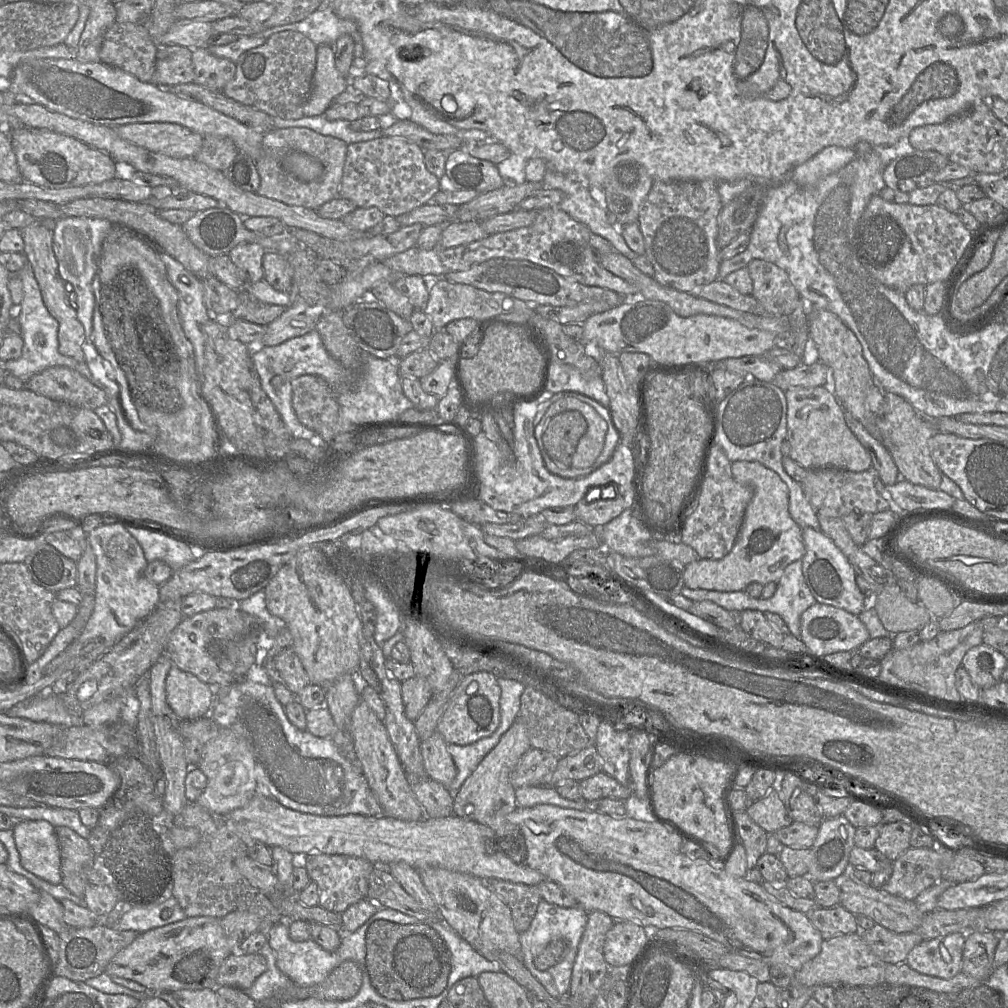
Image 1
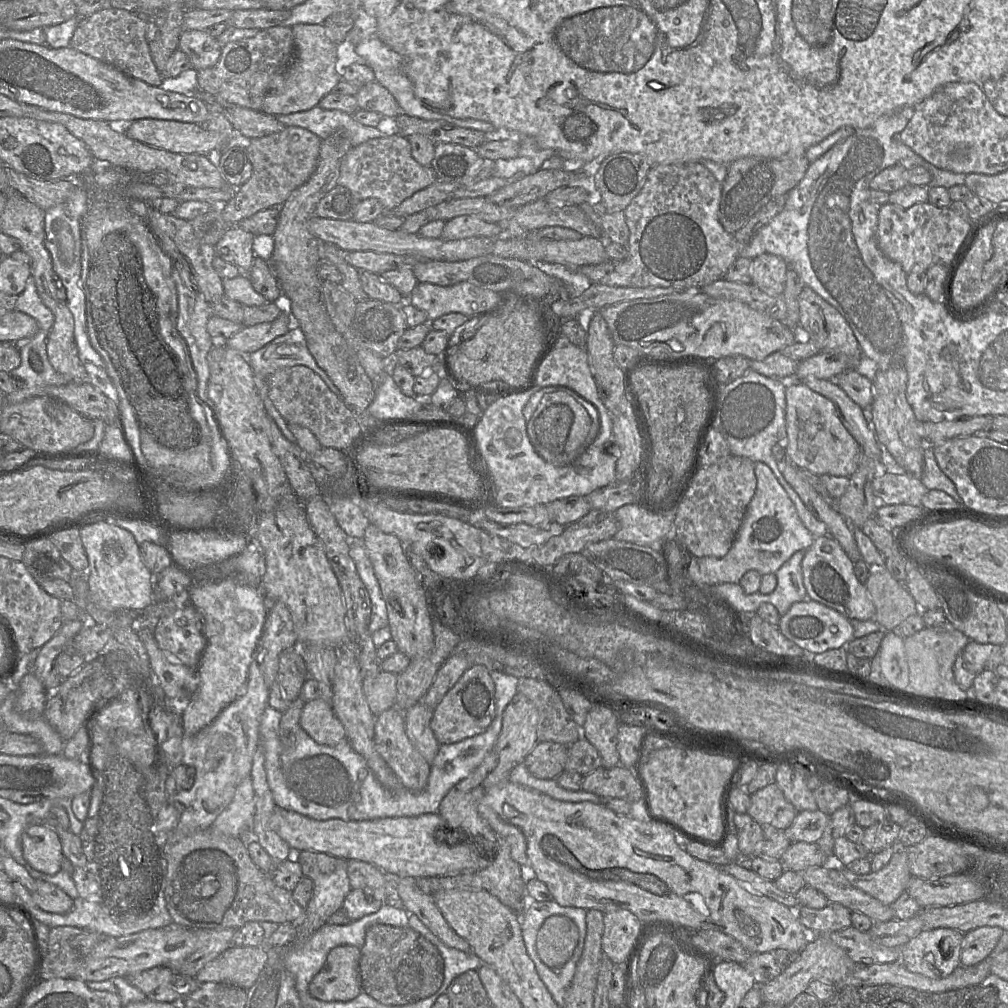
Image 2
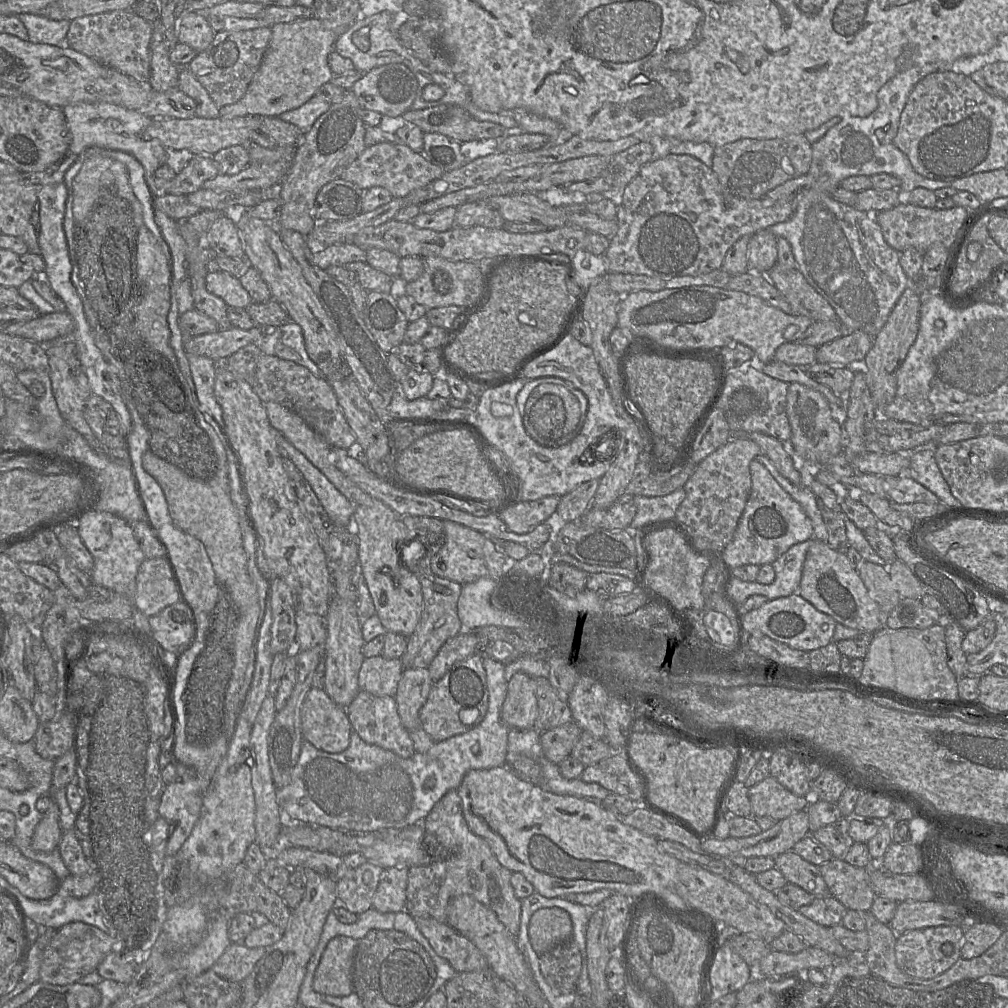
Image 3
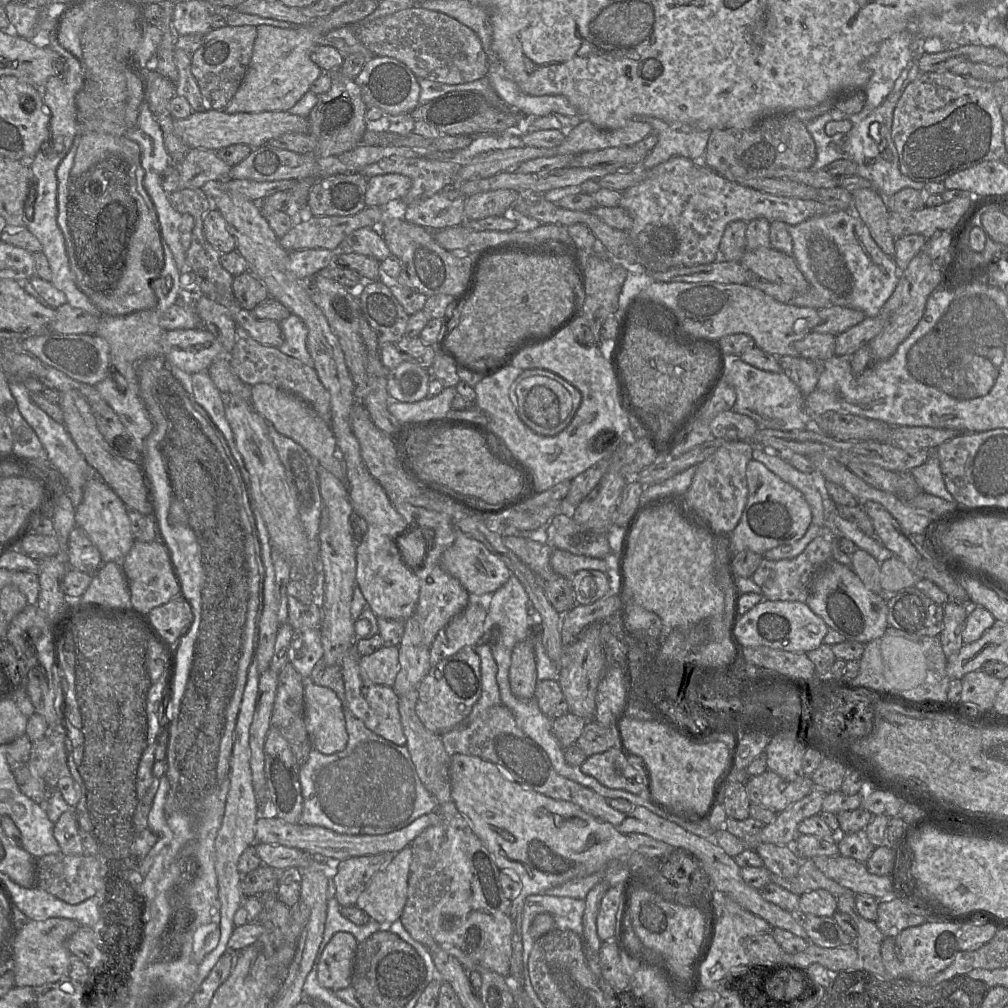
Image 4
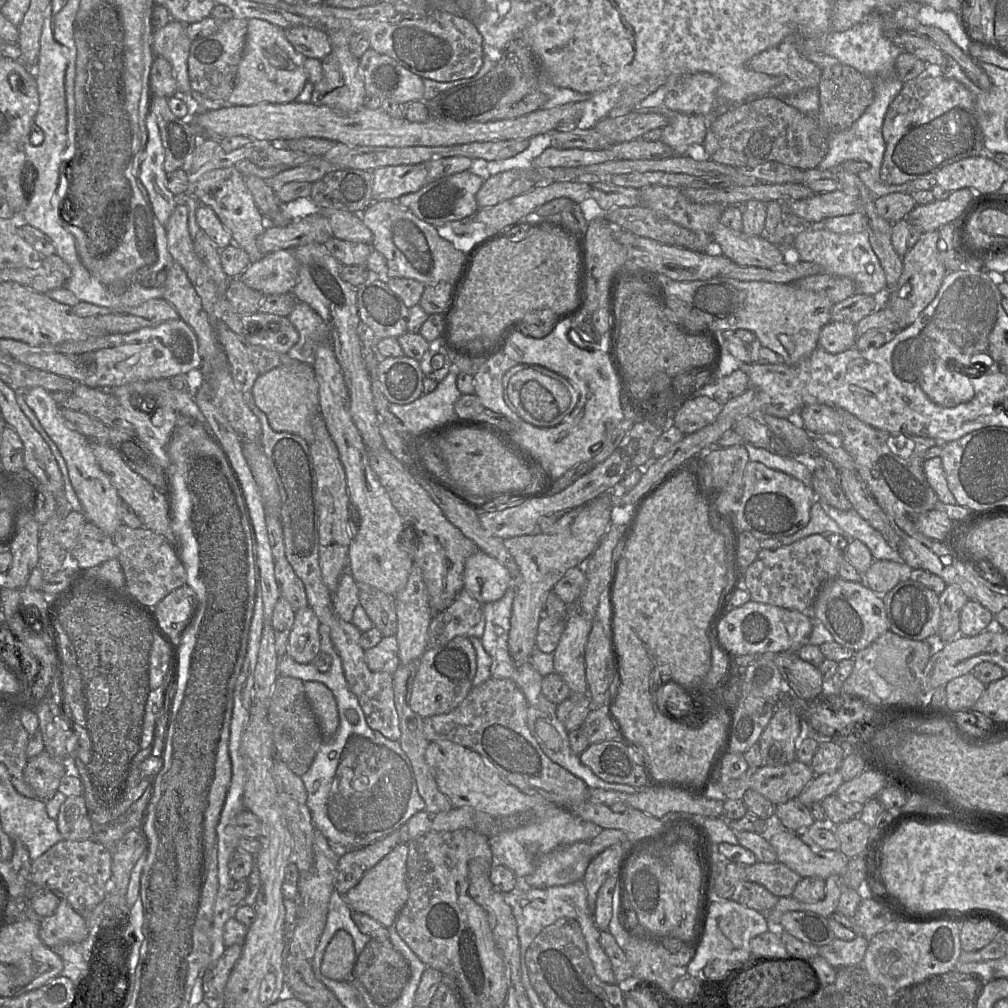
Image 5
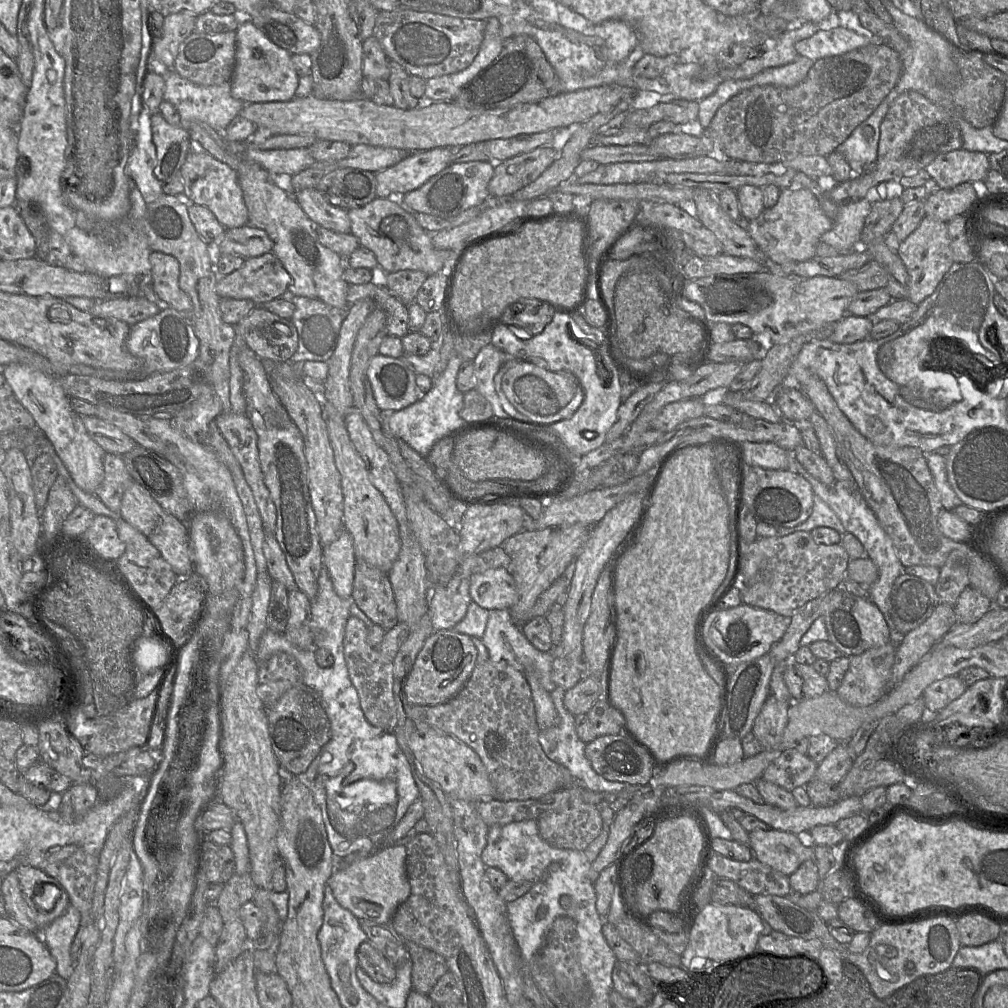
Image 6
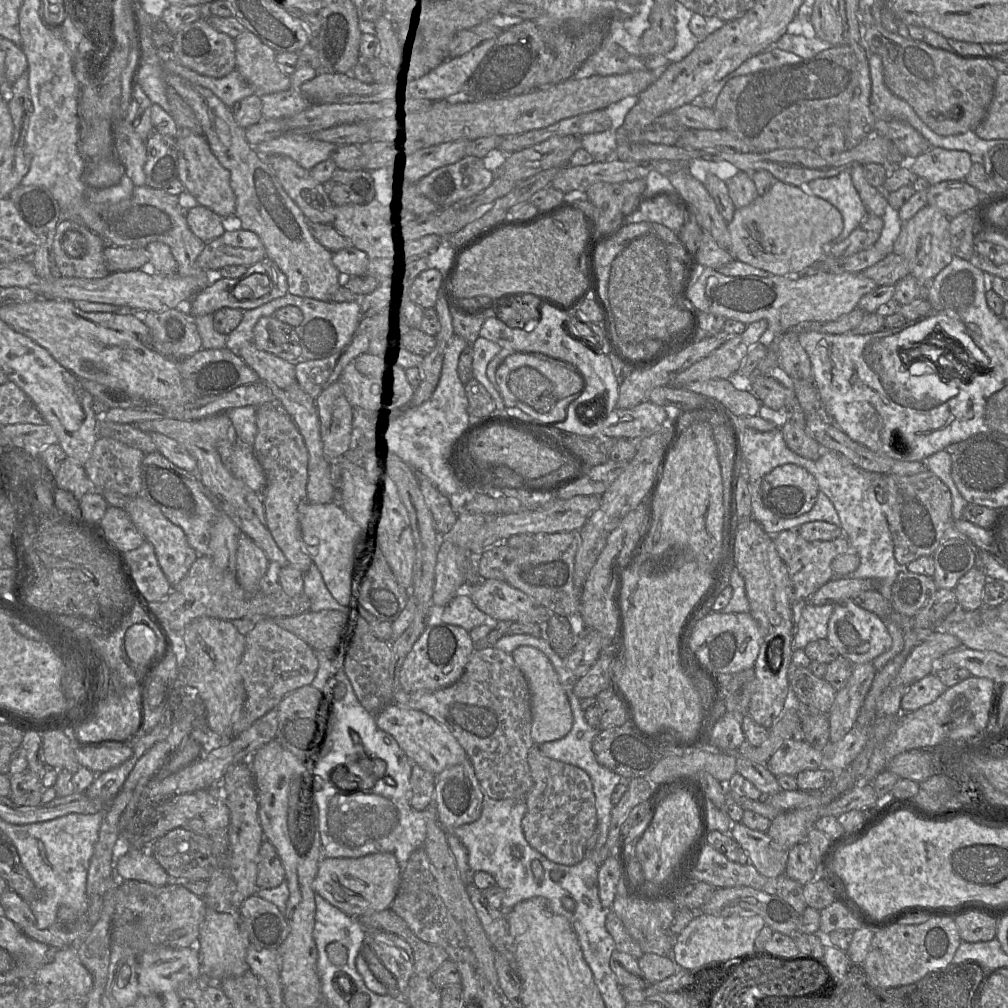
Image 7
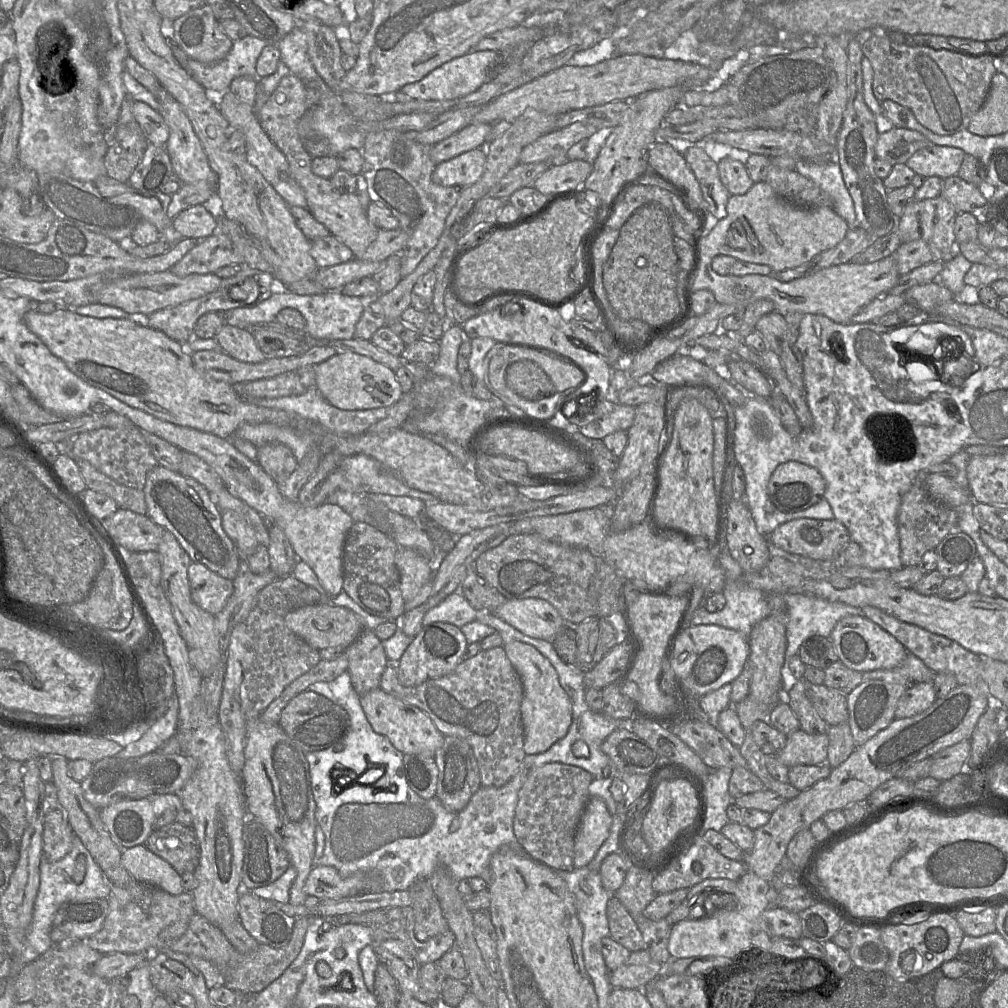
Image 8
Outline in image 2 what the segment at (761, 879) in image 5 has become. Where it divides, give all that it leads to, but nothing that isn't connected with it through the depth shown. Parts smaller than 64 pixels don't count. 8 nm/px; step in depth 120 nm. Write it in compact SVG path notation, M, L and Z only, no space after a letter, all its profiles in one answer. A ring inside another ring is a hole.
M898 845L888 864L877 872L858 875L847 867L840 869L853 887L885 905L892 905L906 891L908 881L912 877L906 848Z

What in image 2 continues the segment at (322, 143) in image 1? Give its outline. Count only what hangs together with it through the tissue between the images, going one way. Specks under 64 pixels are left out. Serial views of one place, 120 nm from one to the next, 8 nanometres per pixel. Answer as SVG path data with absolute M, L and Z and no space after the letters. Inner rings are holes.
M287 127L283 131L251 139L247 154L252 164L252 175L236 194L222 204L221 218L230 225L237 224L258 211L281 208L290 194L306 183L317 167L322 139L301 127Z

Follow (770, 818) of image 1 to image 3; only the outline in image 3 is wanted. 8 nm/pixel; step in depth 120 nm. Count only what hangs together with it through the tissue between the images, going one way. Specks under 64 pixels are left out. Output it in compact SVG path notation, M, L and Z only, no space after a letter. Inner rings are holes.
M772 776L748 788L748 798L753 817L771 817L775 820L806 810L811 801L810 796L793 794Z

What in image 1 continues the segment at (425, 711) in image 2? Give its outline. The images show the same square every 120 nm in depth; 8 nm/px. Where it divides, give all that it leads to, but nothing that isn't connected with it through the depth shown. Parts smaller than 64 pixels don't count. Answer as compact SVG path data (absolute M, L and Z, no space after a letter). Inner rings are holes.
M438 732L420 742L427 777L449 787L456 776L457 769L446 747L447 743Z

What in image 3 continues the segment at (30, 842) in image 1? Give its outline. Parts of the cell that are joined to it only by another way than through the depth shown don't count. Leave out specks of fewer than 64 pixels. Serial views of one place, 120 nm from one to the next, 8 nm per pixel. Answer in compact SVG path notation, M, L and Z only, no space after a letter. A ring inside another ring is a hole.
M53 803L49 809L43 813L43 818L36 826L31 840L31 846L34 850L51 852L58 848L62 835L59 815L60 810L57 803Z

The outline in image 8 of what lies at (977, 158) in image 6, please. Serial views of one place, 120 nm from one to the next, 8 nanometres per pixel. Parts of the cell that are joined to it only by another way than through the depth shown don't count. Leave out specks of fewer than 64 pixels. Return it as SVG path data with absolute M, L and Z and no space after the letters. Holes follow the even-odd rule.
M931 145L916 151L906 165L924 178L937 176L945 180L957 175L965 154L960 148Z

